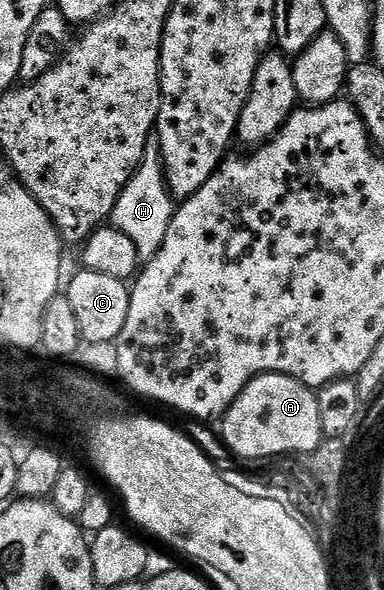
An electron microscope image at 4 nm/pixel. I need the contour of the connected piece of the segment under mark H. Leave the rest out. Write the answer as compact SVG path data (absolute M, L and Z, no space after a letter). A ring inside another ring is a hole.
M150 140L146 144L146 152L140 166L114 204L110 222L116 229L130 236L131 243L138 250L139 258L147 260L153 258L162 248L162 240L166 240L166 228L170 228L173 213L174 199L168 192L167 182L164 181L164 163L160 161L160 144Z

